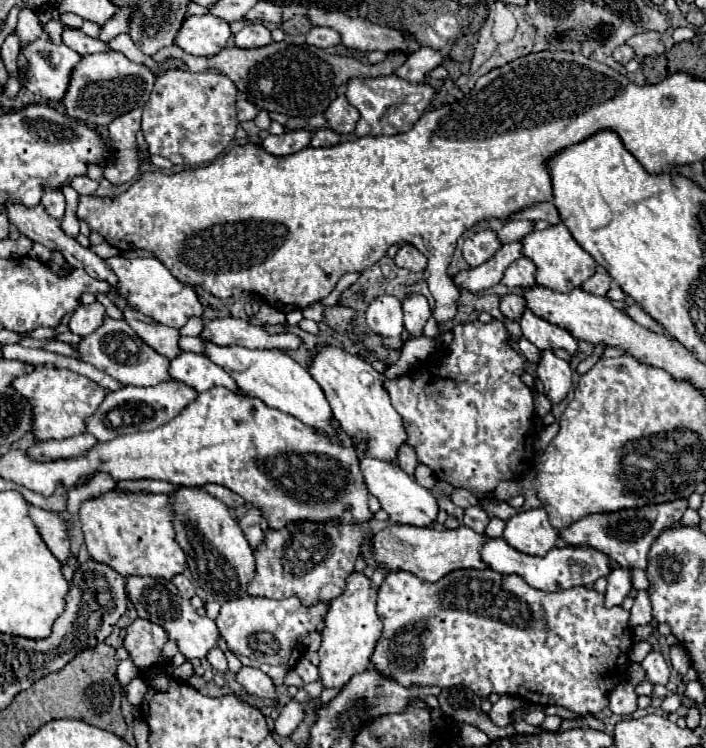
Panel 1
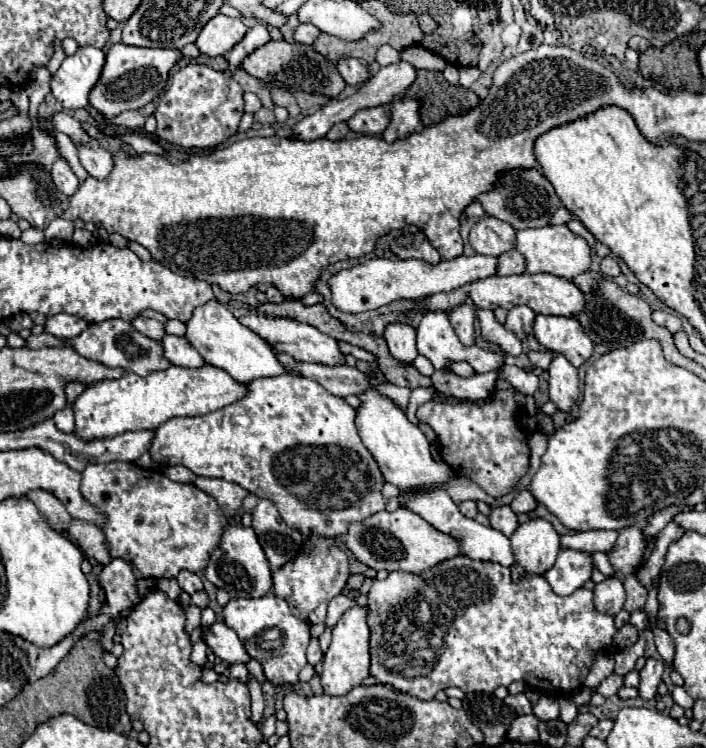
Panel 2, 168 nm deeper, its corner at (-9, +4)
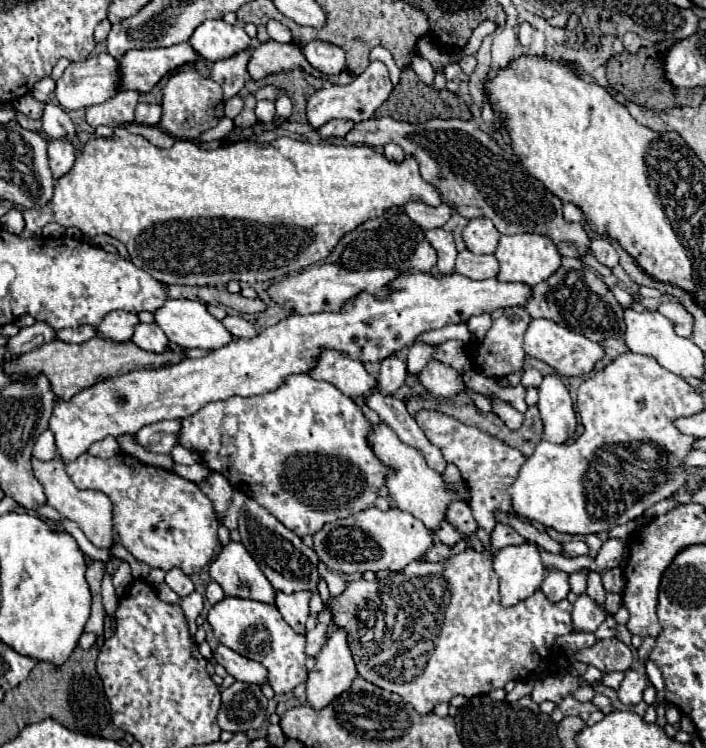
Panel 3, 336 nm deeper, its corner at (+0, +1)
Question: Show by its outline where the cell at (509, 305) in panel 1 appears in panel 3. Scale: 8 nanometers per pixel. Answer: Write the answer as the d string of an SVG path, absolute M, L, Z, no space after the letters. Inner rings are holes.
M507 307L505 313L493 321L493 325L489 327L485 339L475 341L469 345L471 349L471 365L473 369L477 367L477 371L485 377L491 379L501 379L507 377L511 373L519 373L523 371L523 359L525 359L525 351L523 351L523 335L529 327L529 313L523 307Z

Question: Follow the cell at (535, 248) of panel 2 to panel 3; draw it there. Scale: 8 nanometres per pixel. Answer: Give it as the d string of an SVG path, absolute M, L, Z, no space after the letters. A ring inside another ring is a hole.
M521 233L521 235L501 235L499 245L495 249L495 259L499 261L499 281L509 281L509 283L527 283L527 285L537 285L551 277L559 267L561 267L561 257L555 249L555 245L545 237L545 235L531 235L531 233Z

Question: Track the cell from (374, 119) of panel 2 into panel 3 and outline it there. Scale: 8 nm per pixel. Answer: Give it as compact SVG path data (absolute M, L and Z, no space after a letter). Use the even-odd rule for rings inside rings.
M391 117L367 119L357 123L345 137L353 145L383 147L397 143L405 155L415 157L421 169L421 177L435 185L443 203L451 205L455 213L465 219L487 217L493 221L499 233L541 233L547 235L561 257L583 259L589 249L589 235L581 223L569 223L563 219L563 203L557 195L531 177L521 161L501 149L495 139L483 131L475 121L461 119L429 119L425 123L401 123Z

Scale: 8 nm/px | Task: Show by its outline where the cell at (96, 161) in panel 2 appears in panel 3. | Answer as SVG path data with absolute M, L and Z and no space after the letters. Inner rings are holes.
M51 101L45 103L43 115L41 115L41 123L43 123L45 133L51 139L67 137L77 147L77 153L81 151L81 143L79 143L79 139L75 135L75 123L71 121L71 117L65 113L63 107L59 107L57 103L51 103Z

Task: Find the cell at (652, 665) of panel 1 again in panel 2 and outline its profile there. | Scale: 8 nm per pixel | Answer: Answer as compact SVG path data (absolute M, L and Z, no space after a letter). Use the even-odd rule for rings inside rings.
M648 658L646 666L640 670L640 686L638 686L640 698L650 700L650 698L656 696L656 688L658 688L658 684L662 682L664 670L666 670L666 664L664 664L662 660Z

